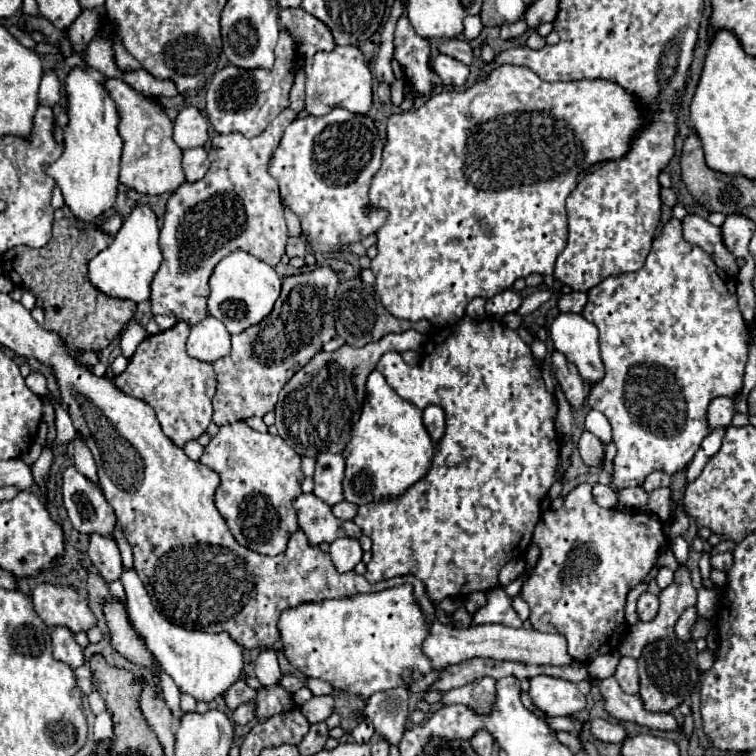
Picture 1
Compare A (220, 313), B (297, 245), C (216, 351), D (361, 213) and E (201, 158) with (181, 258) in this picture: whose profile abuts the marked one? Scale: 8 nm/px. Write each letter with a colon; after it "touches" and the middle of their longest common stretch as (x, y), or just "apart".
A: touches (223, 258)
B: touches (286, 244)
C: touches (199, 321)
D: touches (270, 158)
E: touches (206, 172)

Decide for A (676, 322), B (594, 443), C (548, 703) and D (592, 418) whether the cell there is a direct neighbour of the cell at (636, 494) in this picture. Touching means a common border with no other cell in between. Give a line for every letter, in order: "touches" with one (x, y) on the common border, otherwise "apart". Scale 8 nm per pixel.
A: touches (629, 487)
B: apart
C: apart
D: apart

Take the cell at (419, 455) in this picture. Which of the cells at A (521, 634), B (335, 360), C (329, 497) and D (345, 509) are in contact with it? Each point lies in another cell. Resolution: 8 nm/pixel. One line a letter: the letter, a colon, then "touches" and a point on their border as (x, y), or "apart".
A: apart
B: touches (361, 409)
C: touches (344, 476)
D: touches (351, 502)

